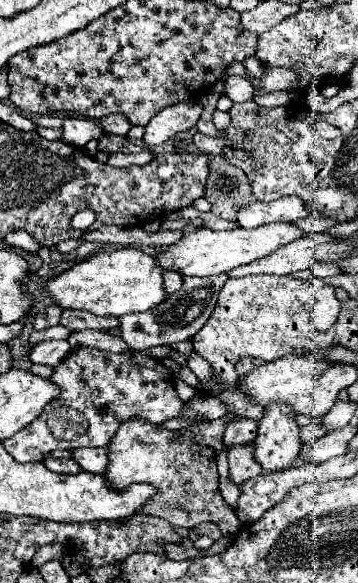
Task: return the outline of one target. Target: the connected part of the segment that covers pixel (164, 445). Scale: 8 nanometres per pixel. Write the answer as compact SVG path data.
M133 419L119 427L111 439L109 451L109 469L105 477L111 487L125 489L131 483L151 483L159 495L153 497L149 505L137 513L155 515L167 519L173 527L195 527L205 521L215 521L223 537L233 539L241 527L241 521L235 515L235 509L227 505L219 491L219 473L215 455L203 455L203 445L195 441L183 441L179 431L163 429L161 425L149 425L149 421Z

